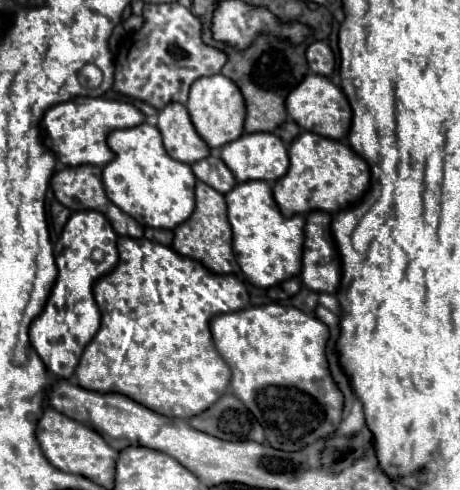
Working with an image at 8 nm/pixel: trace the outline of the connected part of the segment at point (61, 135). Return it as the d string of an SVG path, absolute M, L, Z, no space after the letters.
M75 98L63 104L51 106L41 120L41 136L45 146L55 152L57 160L65 166L105 166L113 152L107 146L107 134L117 128L131 128L145 122L145 116L127 102L105 98Z

